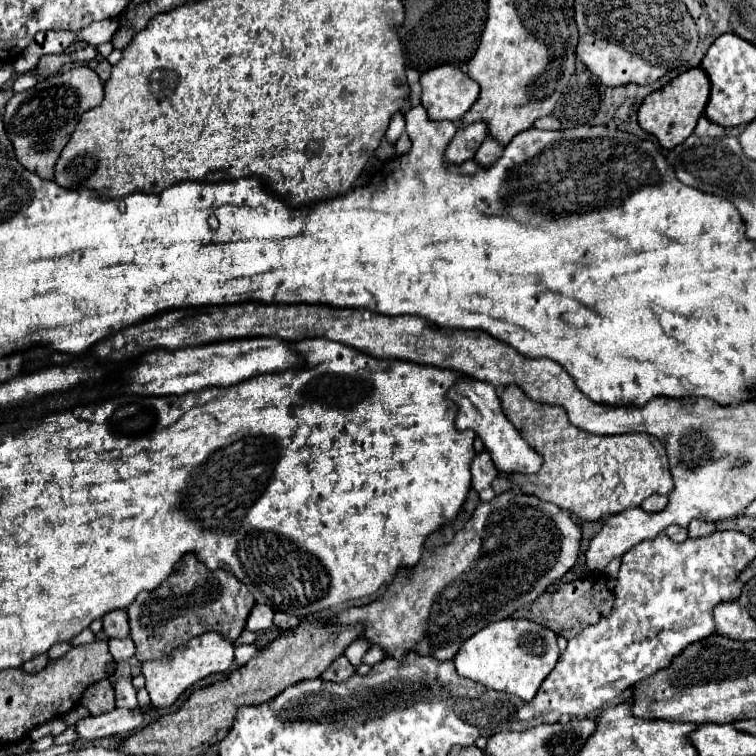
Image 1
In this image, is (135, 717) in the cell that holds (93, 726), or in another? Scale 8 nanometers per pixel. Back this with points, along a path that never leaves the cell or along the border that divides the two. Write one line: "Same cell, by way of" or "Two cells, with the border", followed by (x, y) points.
Same cell, by way of (94, 725)

